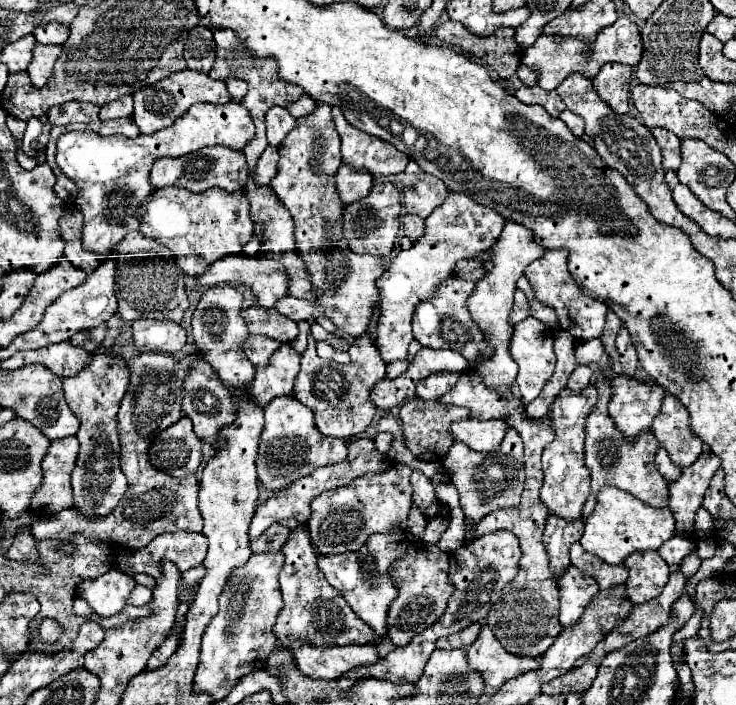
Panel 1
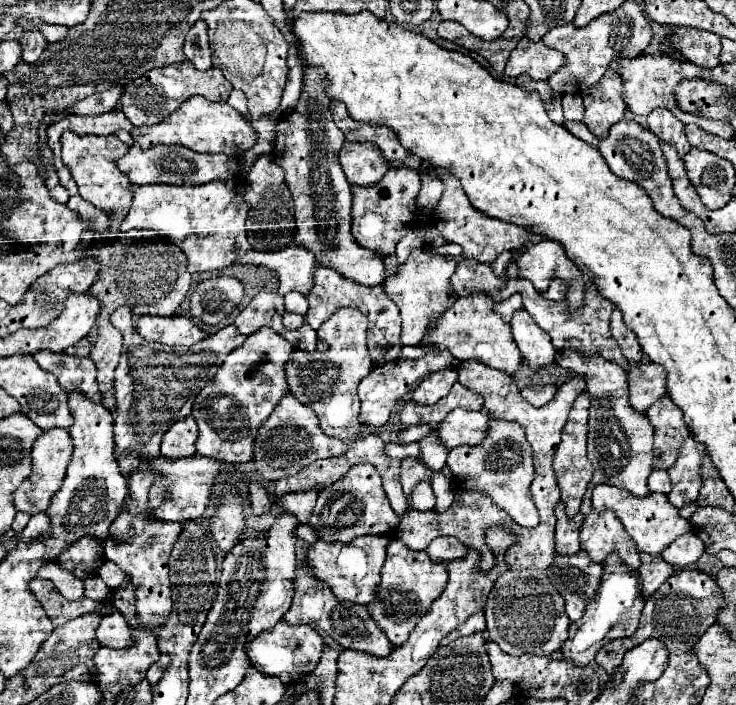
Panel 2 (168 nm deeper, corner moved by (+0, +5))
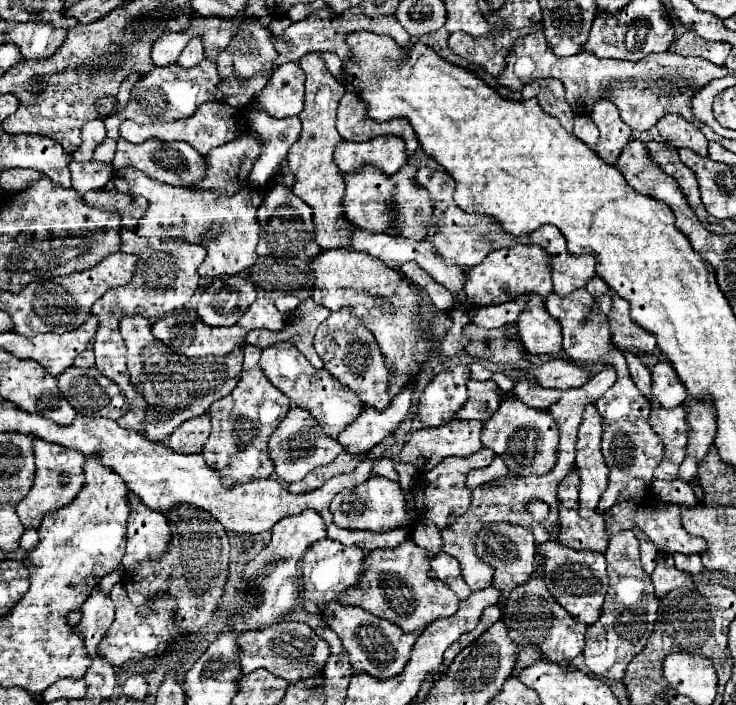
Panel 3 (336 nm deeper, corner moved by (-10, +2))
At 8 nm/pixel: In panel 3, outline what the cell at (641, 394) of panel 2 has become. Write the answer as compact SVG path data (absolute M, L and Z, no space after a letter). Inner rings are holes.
M659 362L653 370L653 402L661 408L677 408L685 404L687 388L683 388L683 382L679 376L675 376L675 370L667 362Z

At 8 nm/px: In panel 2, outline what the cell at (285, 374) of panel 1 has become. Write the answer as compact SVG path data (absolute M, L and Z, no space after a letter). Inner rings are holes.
M259 329L249 335L249 339L231 351L227 359L219 365L217 375L201 393L197 395L193 403L193 417L199 425L199 437L197 437L197 453L205 457L213 457L217 461L227 461L227 463L245 463L253 457L253 441L257 435L257 429L265 423L265 419L271 415L273 407L281 399L281 395L287 395L287 381L285 381L285 365L293 353L293 345L285 341L281 335L277 335L273 329Z

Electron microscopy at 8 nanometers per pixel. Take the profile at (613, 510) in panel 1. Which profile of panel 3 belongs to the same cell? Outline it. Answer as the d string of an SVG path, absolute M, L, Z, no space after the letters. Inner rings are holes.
M653 502L651 506L649 504L641 504L635 510L635 524L651 538L651 542L661 552L667 552L667 554L675 554L675 552L681 552L681 554L703 554L707 550L707 542L703 538L691 536L691 534L687 534L683 530L681 512L679 512L679 506L675 506L675 504L665 504L665 502Z

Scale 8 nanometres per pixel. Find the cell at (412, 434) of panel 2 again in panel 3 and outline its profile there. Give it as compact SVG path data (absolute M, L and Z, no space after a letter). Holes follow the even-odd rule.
M451 420L451 422L447 422L443 426L437 426L437 428L417 430L417 432L411 434L409 442L403 446L403 450L399 454L401 462L413 464L413 466L417 466L417 470L421 474L425 474L431 468L435 468L447 456L467 458L467 456L479 452L479 448L483 448L483 444L479 440L481 430L483 430L483 422L479 422L479 420Z

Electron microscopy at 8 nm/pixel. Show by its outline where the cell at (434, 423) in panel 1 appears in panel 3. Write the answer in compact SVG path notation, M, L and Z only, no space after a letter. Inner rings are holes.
M493 380L487 382L467 382L469 400L467 404L457 412L457 418L461 420L481 420L485 422L501 404L501 396L497 394L497 384Z

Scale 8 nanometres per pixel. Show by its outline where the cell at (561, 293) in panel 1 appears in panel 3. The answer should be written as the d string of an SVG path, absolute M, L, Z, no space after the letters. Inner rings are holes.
M515 244L511 248L495 250L475 268L465 268L463 290L465 296L477 306L493 306L493 304L519 300L527 292L537 292L545 298L547 294L553 292L549 256L547 252L543 252L543 248L525 246L525 244Z

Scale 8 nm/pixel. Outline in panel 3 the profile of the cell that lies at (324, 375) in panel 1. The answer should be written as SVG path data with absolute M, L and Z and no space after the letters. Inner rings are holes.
M287 340L265 348L261 352L259 362L269 382L275 384L275 388L279 388L291 400L291 406L309 410L311 416L317 420L317 424L323 428L323 432L331 438L337 438L343 432L343 428L353 424L363 412L363 404L355 396L355 392L339 384L339 380L335 380L327 370L311 368L307 358Z

